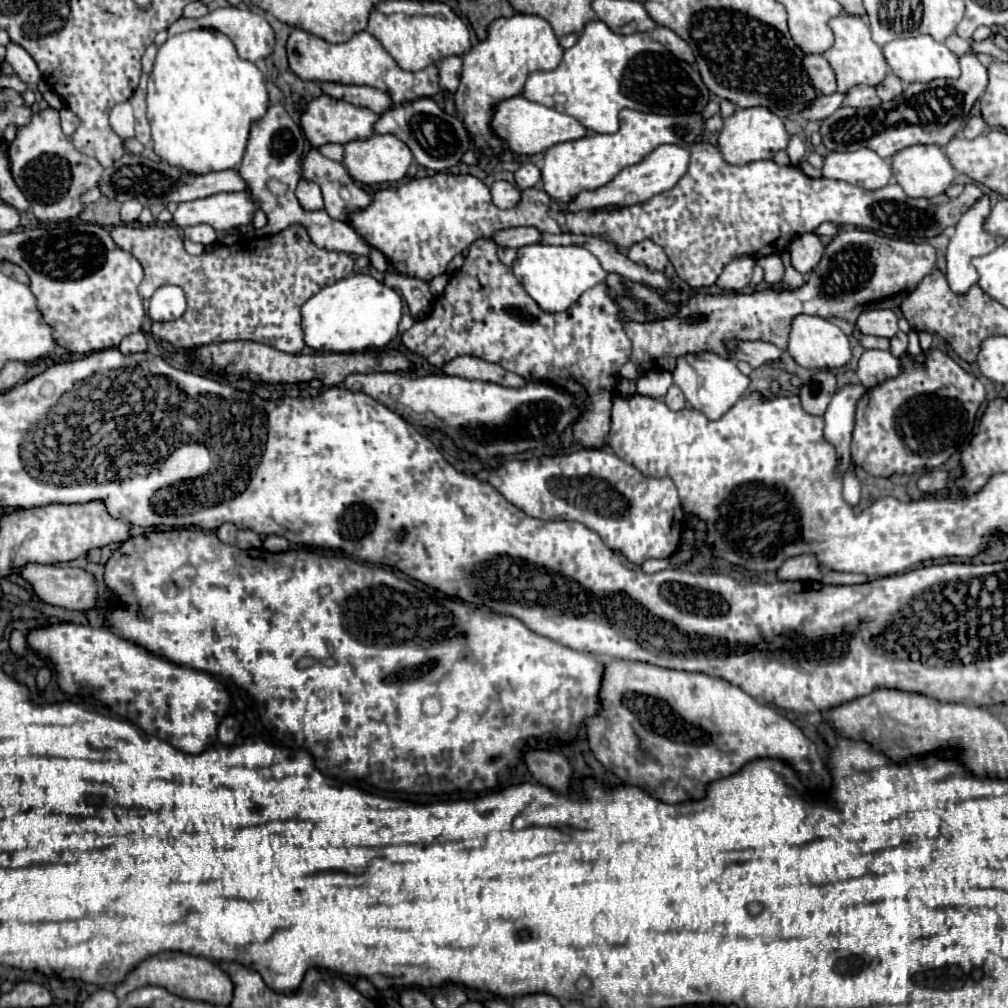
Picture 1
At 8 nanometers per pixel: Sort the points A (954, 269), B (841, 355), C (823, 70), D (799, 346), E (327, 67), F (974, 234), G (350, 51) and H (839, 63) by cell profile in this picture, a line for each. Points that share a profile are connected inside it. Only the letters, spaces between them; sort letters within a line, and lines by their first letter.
A F
B D
C
E G
H

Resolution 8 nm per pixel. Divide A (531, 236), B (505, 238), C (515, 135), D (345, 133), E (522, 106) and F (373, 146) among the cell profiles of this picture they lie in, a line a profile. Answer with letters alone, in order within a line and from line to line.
A B
C E
D
F

